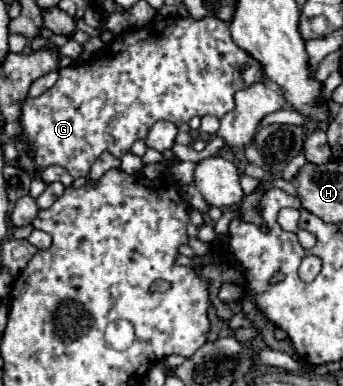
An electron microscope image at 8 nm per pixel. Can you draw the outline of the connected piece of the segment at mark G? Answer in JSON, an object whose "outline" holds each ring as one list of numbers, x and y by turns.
{"outline":[[192,17,152,21,142,29,130,29,120,35,104,55,86,63,64,67,52,89,40,97,24,101,20,121,26,139,36,149,36,157,28,157,26,145,16,141,20,153,18,163,32,173,38,173,38,169,48,165,60,165,72,177,86,177,92,163,104,151,110,151,116,157,126,155,136,139,148,137,148,131,156,121,182,125,194,115,224,117,234,107,234,93,260,79,262,69,258,61,232,41,230,29,224,21,216,21,214,17,206,17,204,21,196,21]]}

